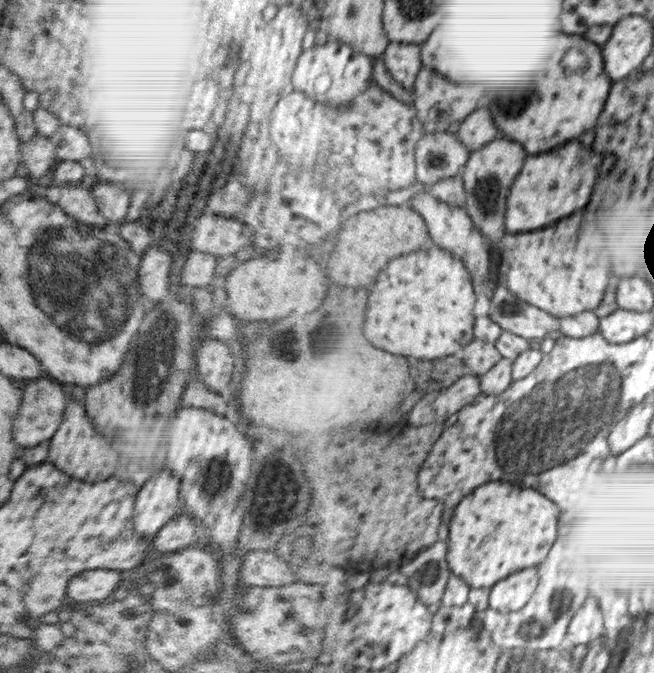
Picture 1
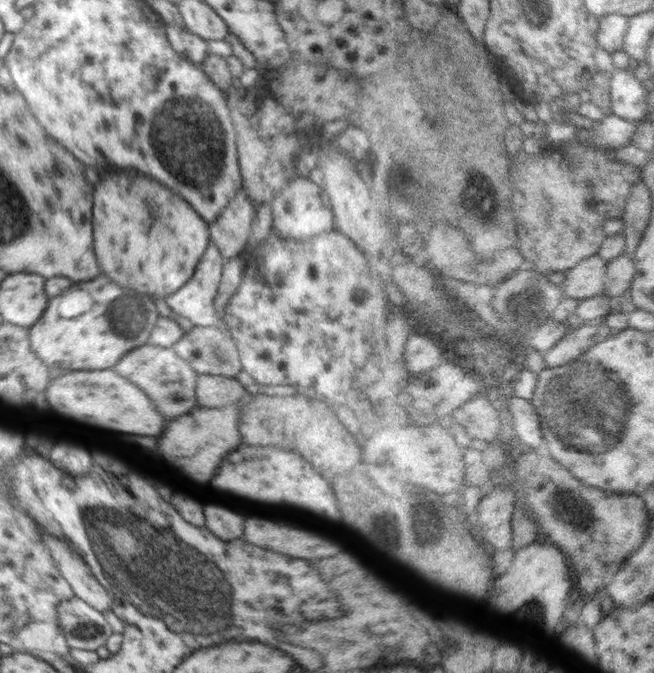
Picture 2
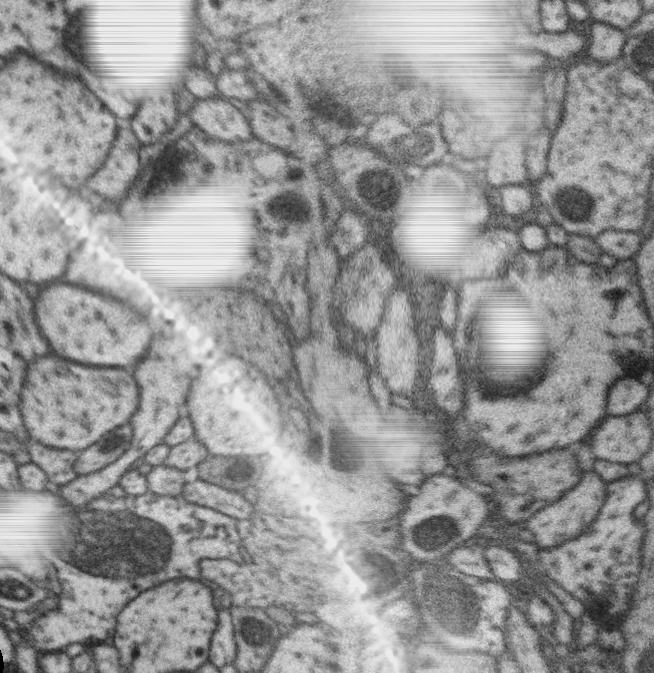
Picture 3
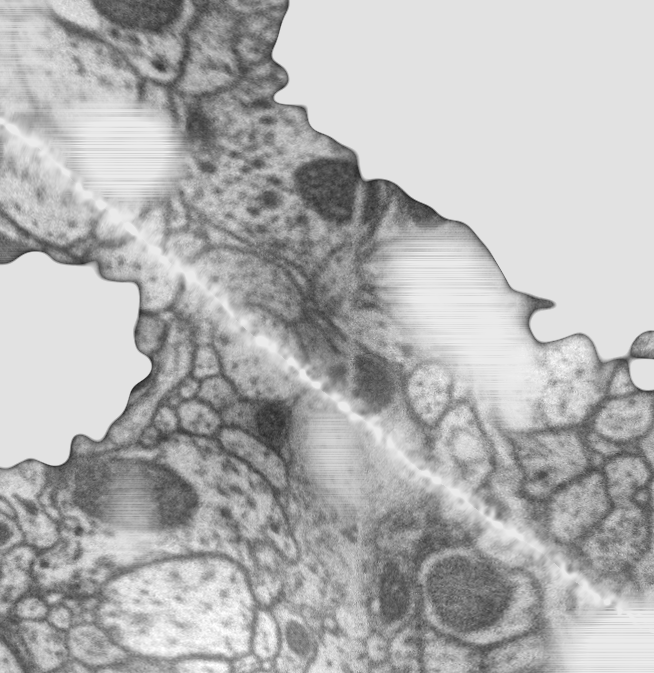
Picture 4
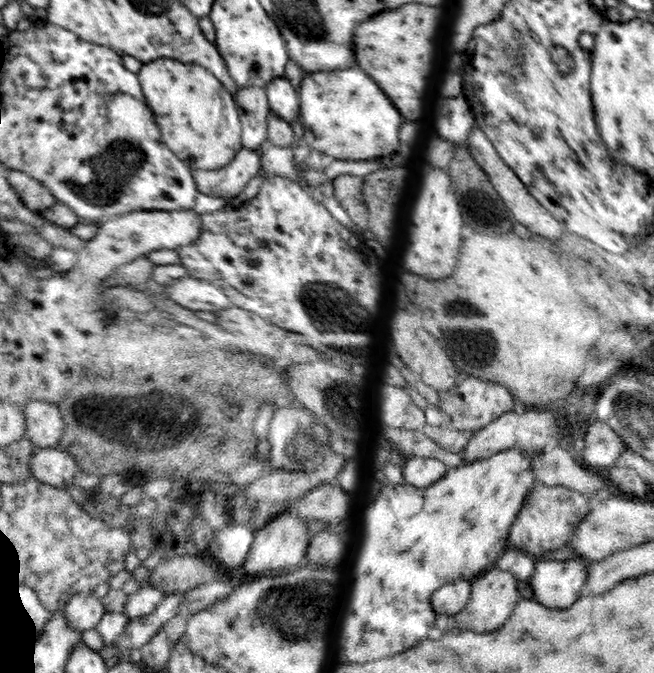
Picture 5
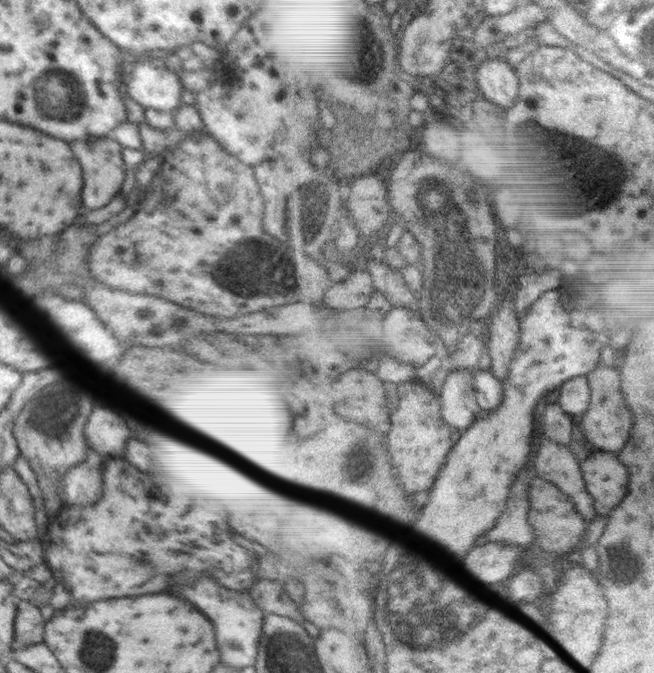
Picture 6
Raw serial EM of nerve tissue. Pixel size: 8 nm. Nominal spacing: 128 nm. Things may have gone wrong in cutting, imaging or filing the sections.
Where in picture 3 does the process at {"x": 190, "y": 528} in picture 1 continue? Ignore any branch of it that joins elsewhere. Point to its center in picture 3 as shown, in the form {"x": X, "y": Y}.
{"x": 470, "y": 560}

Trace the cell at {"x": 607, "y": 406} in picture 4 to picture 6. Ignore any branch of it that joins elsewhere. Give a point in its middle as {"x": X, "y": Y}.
{"x": 609, "y": 424}

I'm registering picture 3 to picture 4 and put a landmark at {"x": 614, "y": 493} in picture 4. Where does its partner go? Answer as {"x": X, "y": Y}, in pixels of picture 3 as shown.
{"x": 604, "y": 516}

